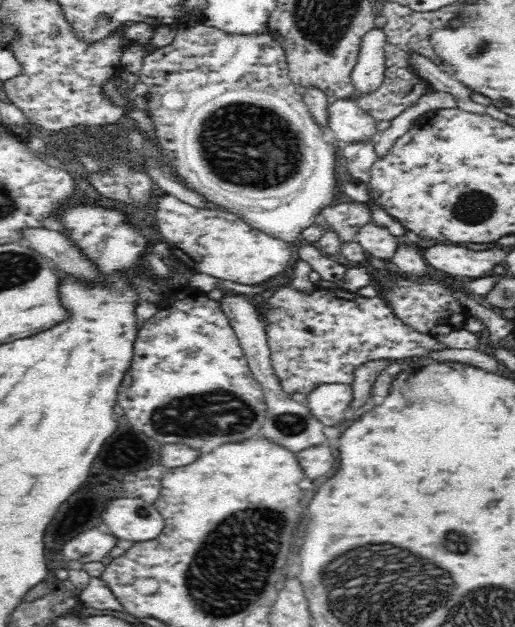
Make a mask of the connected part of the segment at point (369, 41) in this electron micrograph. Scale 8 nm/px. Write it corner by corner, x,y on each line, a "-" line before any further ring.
381,28
368,31
363,36
359,57
351,73
355,92
353,98
379,89
384,80
386,35

